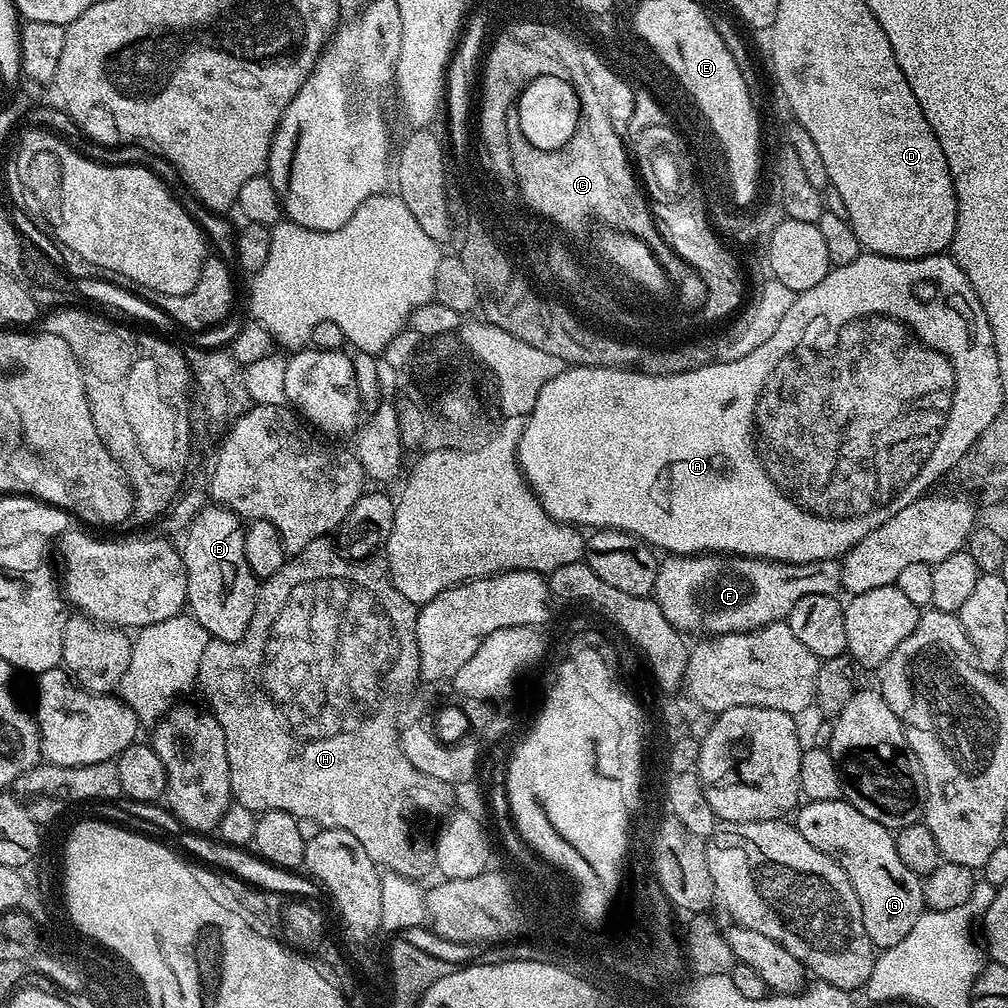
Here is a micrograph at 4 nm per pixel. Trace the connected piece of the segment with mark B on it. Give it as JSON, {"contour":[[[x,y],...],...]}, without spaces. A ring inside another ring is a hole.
{"contour":[[[205,506],[192,523],[187,525],[188,537],[182,543],[182,555],[188,579],[187,607],[193,620],[197,620],[214,640],[224,640],[228,644],[238,642],[250,626],[250,618],[256,609],[258,577],[250,570],[244,557],[244,533],[241,517],[228,508]]]}

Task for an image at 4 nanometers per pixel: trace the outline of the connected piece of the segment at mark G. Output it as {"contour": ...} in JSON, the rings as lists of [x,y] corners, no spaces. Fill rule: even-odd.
{"contour":[[[843,798],[809,800],[799,805],[795,816],[794,827],[798,834],[802,834],[802,838],[806,838],[810,846],[822,850],[822,854],[826,854],[831,860],[836,860],[838,866],[842,866],[846,878],[850,878],[850,886],[854,886],[854,894],[858,894],[858,902],[862,906],[862,922],[866,926],[866,934],[873,946],[880,950],[898,946],[898,942],[902,942],[902,938],[906,938],[906,934],[914,930],[918,918],[926,911],[926,905],[924,881],[921,876],[914,874],[914,870],[909,870],[902,863],[902,858],[898,858],[895,835],[886,826],[874,822],[874,818],[866,818],[862,810]]]}

